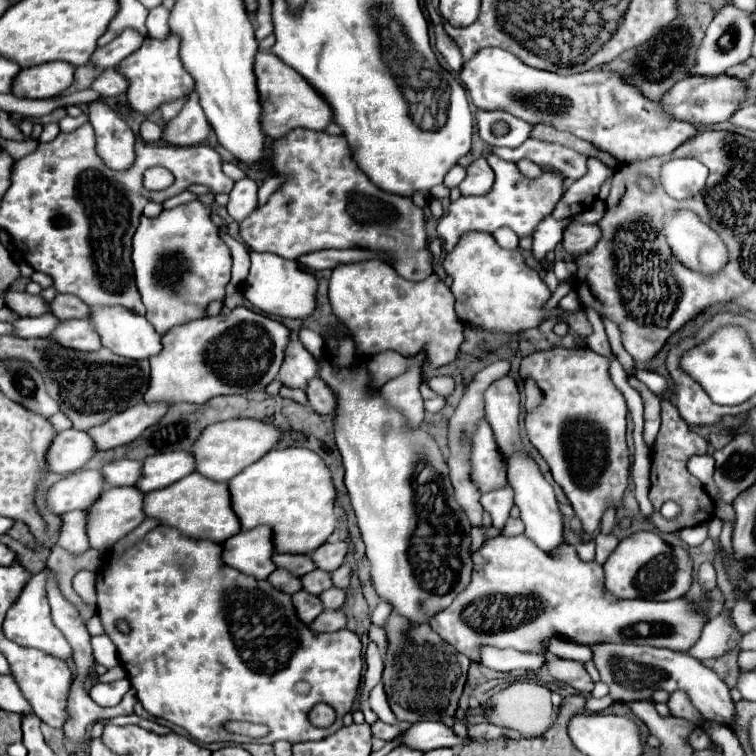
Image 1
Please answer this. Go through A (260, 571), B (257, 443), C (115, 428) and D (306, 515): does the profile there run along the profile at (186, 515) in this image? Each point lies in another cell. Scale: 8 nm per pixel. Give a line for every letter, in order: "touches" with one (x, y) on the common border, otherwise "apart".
A: touches (232, 535)
B: touches (210, 477)
C: apart
D: touches (233, 508)

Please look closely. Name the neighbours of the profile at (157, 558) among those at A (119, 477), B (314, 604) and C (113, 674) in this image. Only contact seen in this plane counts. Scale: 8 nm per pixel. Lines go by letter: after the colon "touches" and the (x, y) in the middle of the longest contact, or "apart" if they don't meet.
A: apart
B: touches (296, 612)
C: touches (125, 669)

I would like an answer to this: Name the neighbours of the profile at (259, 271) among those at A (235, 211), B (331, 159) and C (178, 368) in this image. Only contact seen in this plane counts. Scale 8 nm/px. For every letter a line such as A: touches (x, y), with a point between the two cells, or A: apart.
A: apart
B: touches (273, 253)
C: touches (261, 312)

